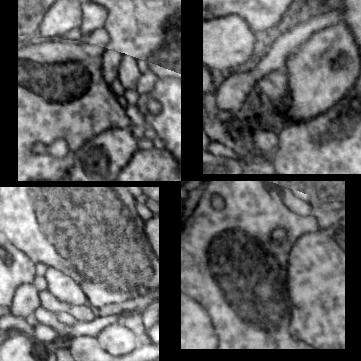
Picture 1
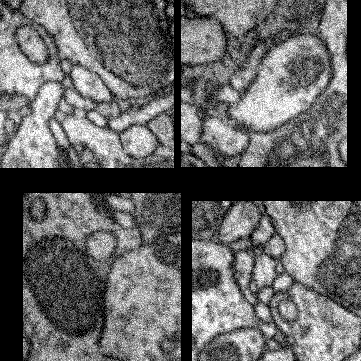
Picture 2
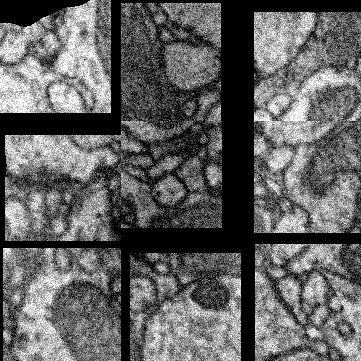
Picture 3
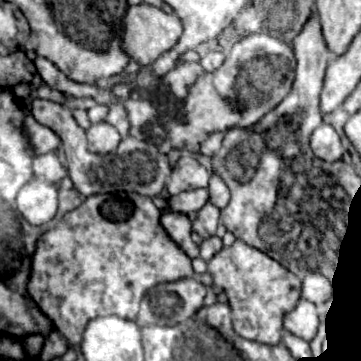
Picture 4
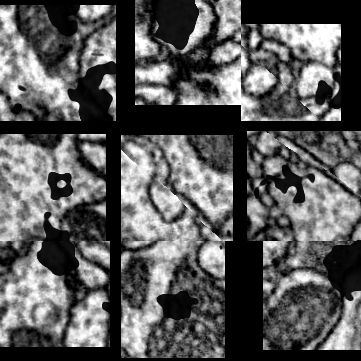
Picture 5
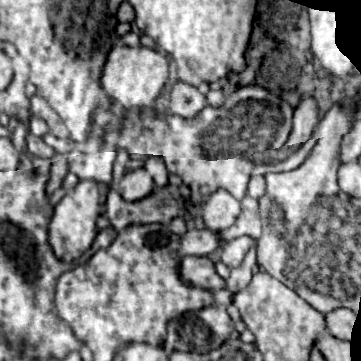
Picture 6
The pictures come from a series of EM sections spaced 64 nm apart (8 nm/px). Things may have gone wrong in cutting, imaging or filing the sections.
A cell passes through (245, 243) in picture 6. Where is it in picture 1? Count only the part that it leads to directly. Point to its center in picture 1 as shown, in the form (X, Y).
(130, 75)

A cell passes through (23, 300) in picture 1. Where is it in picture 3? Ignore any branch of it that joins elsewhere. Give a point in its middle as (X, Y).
(68, 330)

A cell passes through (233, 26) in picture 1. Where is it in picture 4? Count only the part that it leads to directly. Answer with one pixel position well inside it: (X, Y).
(148, 34)

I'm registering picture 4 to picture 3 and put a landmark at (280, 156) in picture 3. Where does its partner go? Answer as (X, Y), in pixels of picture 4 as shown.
(209, 135)

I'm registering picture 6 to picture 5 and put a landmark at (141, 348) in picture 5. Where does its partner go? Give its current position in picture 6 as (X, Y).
(281, 267)

